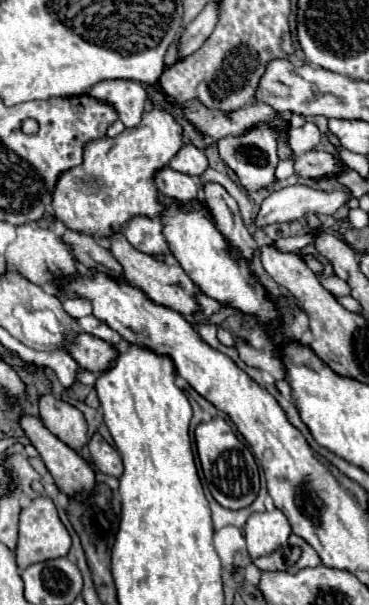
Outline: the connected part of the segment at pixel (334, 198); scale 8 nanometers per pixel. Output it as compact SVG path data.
M303 184L287 186L281 190L275 190L263 200L257 216L253 218L253 228L259 230L263 226L299 220L309 212L333 214L343 204L347 204L347 194L341 190L323 192L323 190L313 190L309 186L303 186Z

